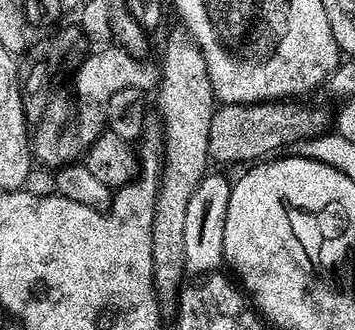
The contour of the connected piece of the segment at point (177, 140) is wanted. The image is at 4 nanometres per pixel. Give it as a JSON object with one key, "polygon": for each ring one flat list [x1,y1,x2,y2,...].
{"polygon":[[181,23,175,24,175,29,166,33,166,46,162,49,160,60,160,80,156,90,158,96,158,113,162,116,160,128,162,130,162,178,158,181,156,195,156,211,152,217,152,263,154,264,154,292,159,302,173,302,177,298,183,284,182,273,187,272,184,259,184,226,188,202,193,192,204,179,211,164,208,151,208,127,212,125,212,115,216,108,214,88,208,79,208,67,204,63,204,55,200,47,192,39,192,35]]}

